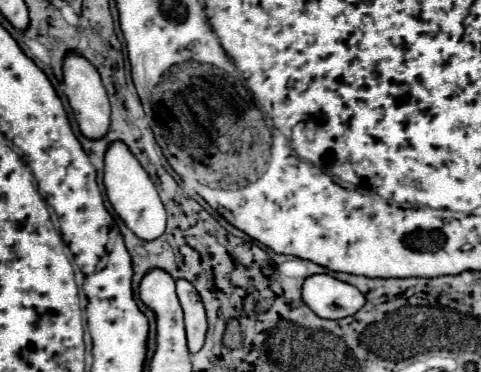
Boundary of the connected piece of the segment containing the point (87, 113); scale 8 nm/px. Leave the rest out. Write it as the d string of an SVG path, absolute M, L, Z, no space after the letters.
M68 55L68 59L64 61L64 93L74 111L80 133L86 139L102 139L110 127L108 95L106 95L106 89L102 85L102 79L100 79L96 67L92 67L92 63L88 63L80 55Z

